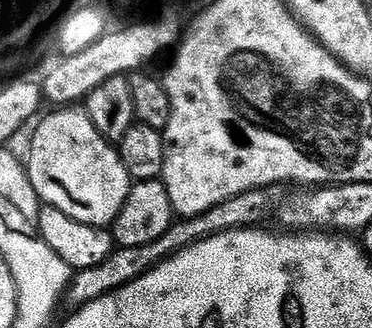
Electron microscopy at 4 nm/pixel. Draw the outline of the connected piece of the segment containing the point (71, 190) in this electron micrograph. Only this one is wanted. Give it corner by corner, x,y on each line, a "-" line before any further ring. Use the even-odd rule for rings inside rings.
58,107
50,112
54,113
43,116
33,126
30,158
24,161
39,202
64,211
80,223
113,226
132,184
117,148
96,131
85,108

